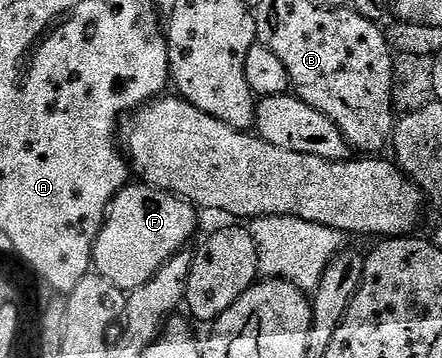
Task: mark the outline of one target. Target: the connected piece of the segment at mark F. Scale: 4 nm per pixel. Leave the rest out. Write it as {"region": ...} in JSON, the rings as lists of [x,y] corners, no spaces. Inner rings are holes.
{"region":[[[142,182],[128,183],[113,198],[113,202],[107,208],[107,215],[103,217],[103,228],[95,240],[95,254],[93,268],[98,275],[105,277],[113,286],[124,290],[130,290],[137,286],[145,286],[169,258],[173,258],[179,252],[188,247],[191,235],[195,232],[195,215],[197,209],[194,204],[175,196],[171,192],[162,192],[159,188],[153,188]]]}

